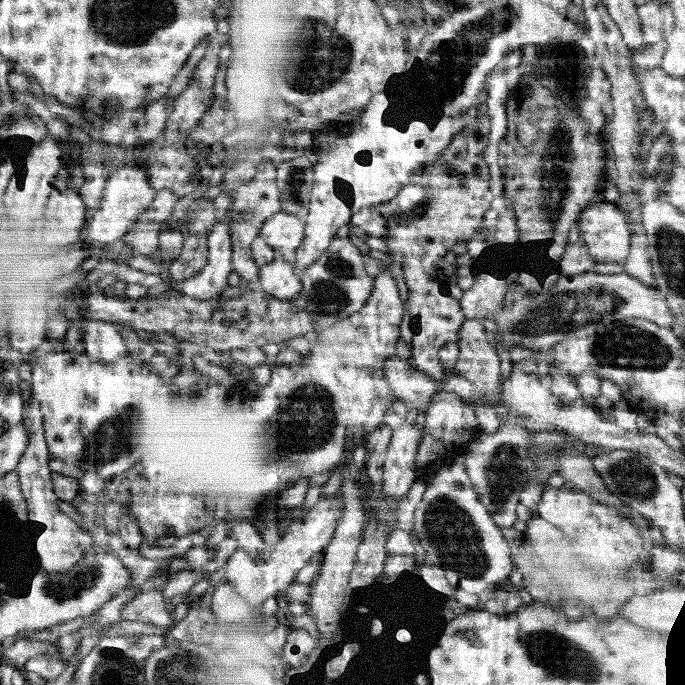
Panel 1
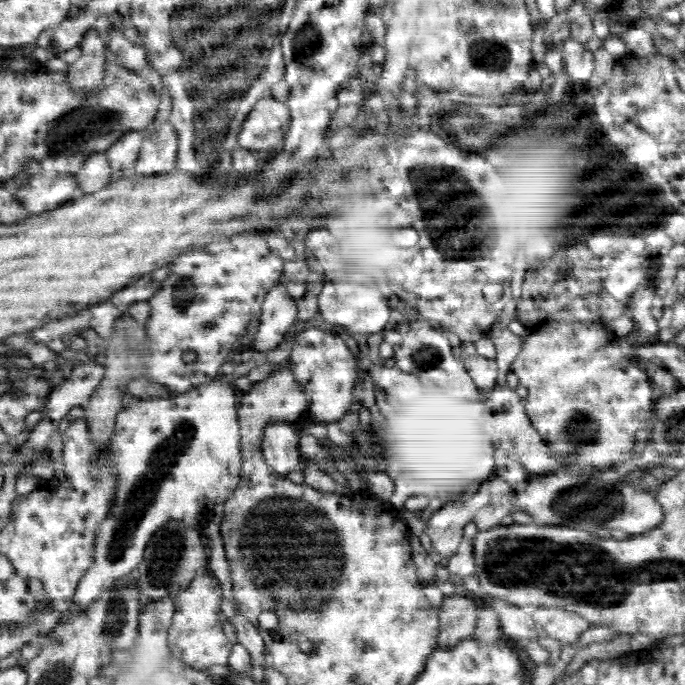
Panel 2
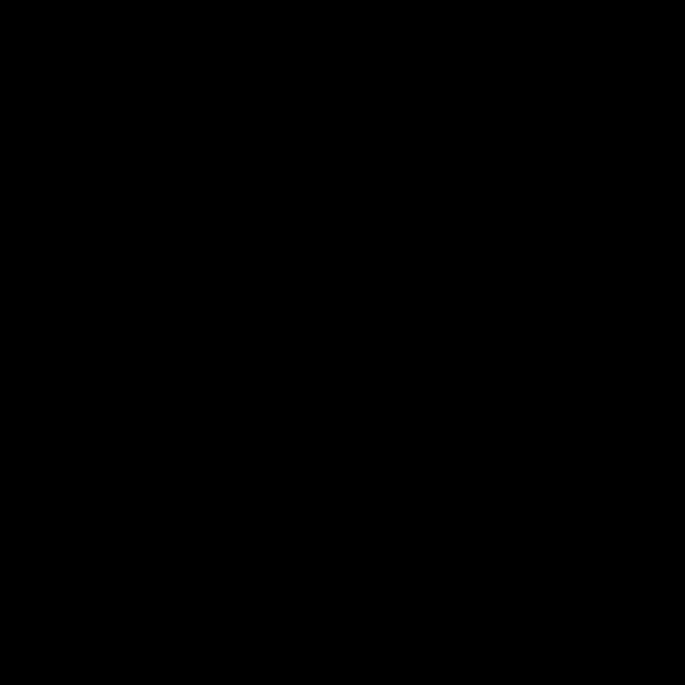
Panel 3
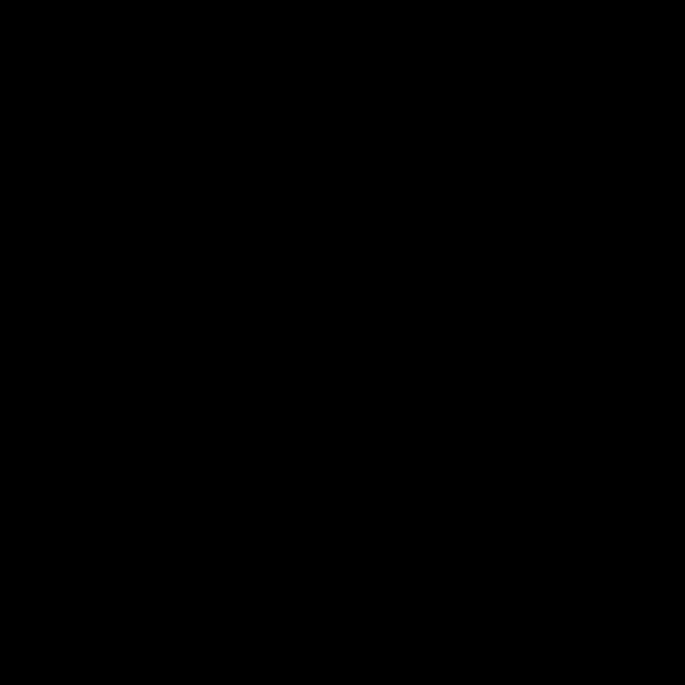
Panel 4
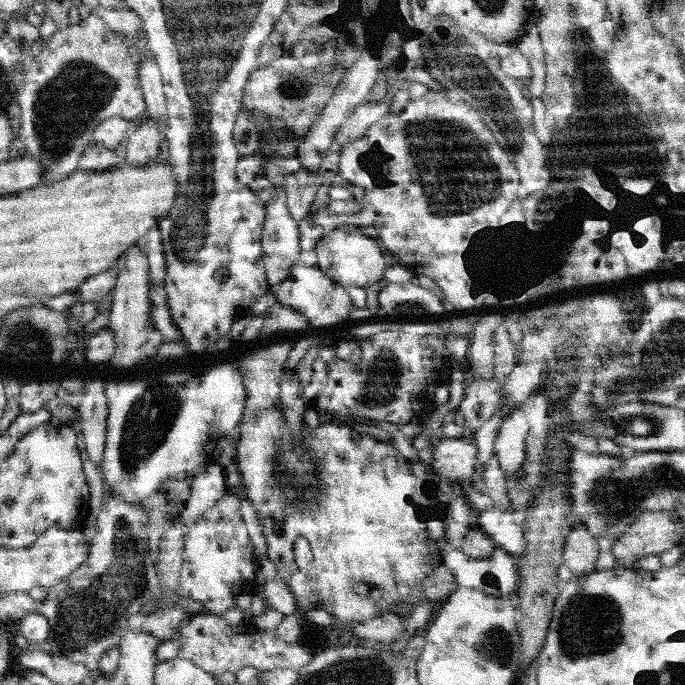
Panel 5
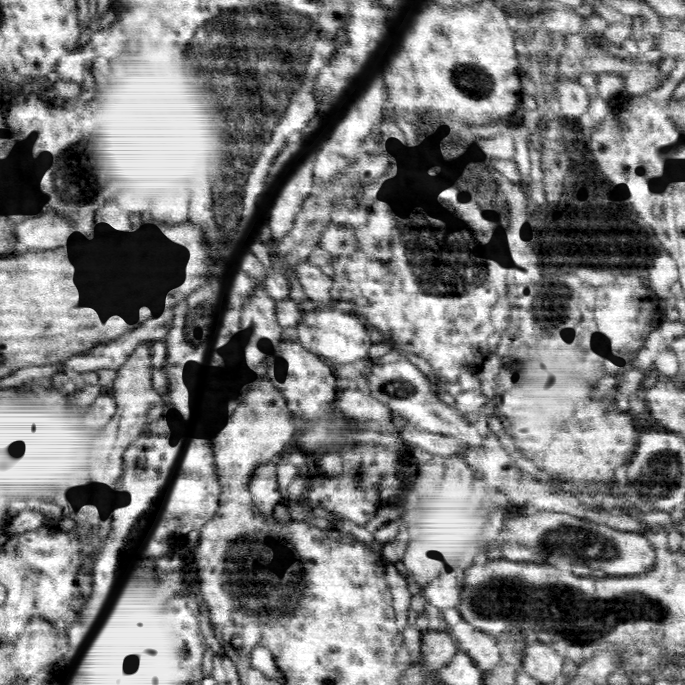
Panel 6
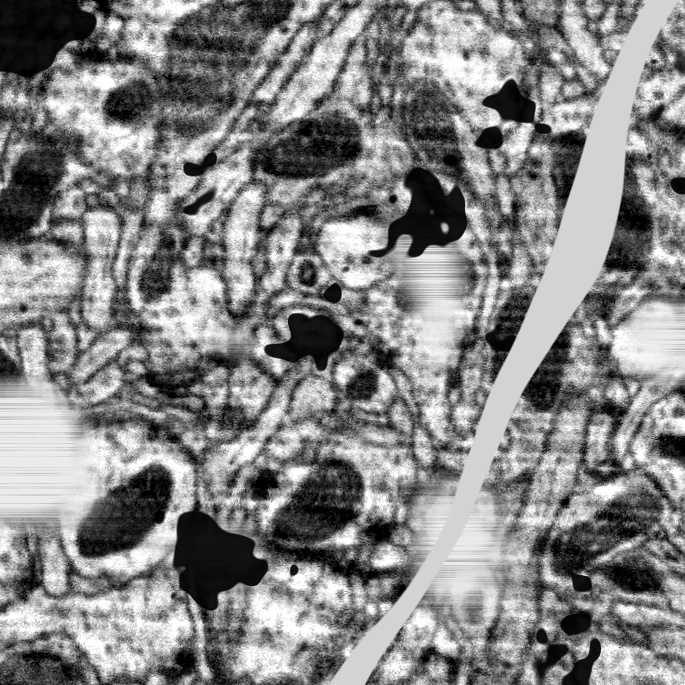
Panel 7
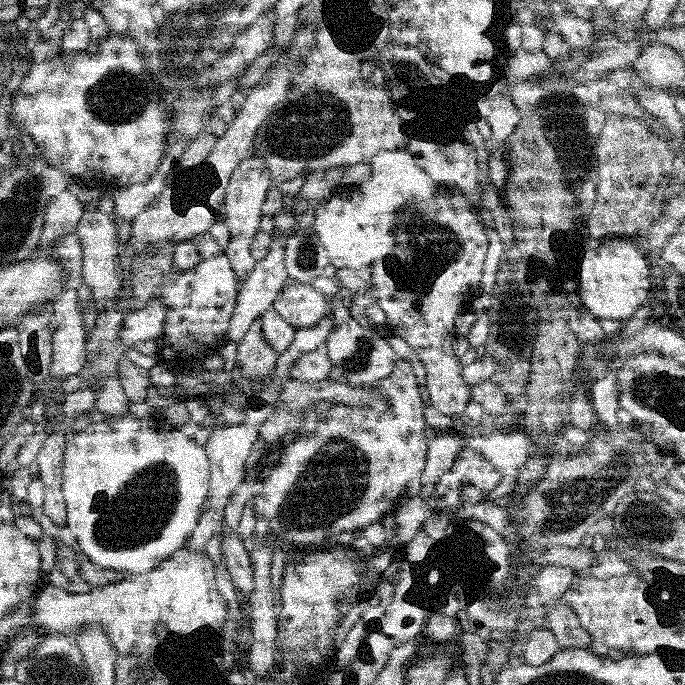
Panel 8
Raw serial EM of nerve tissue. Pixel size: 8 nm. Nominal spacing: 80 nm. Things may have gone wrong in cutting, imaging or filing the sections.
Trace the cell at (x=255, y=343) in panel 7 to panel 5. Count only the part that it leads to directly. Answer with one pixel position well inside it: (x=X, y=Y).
(x=326, y=304)

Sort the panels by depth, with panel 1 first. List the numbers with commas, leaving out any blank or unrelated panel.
1, 8, 7, 5, 6, 2

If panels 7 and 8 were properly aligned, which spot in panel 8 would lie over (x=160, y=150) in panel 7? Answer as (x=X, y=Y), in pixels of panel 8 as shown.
(x=149, y=147)

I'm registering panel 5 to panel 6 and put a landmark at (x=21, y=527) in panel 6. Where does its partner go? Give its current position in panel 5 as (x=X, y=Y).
(x=24, y=429)

